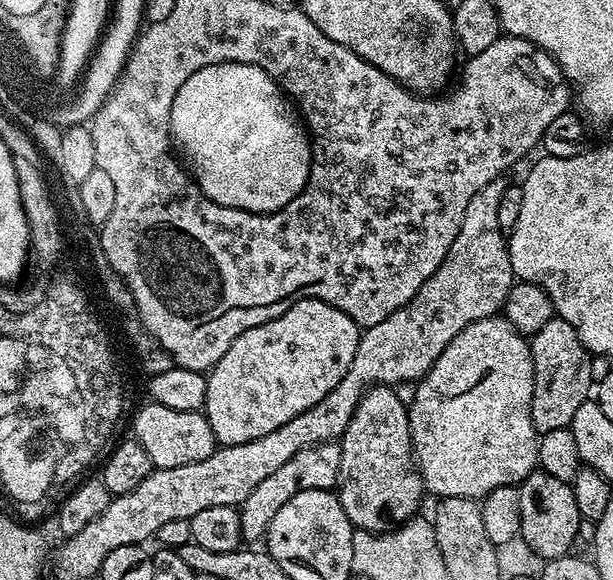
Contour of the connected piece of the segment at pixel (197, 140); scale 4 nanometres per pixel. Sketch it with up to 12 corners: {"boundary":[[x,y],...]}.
{"boundary":[[258,65],[199,67],[169,136],[205,198],[274,213],[307,126]]}

